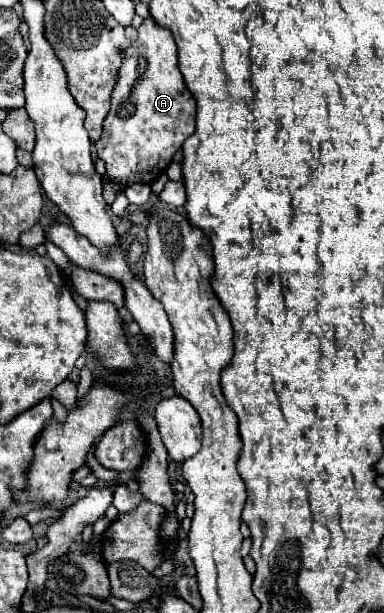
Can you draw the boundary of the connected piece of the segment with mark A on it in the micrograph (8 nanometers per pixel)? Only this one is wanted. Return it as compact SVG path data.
M152 17L138 27L138 39L132 43L118 69L118 81L112 91L112 105L102 125L102 135L94 143L96 155L106 163L104 201L114 203L134 183L152 183L170 165L174 153L186 137L194 133L196 103L184 85L178 69L178 51L172 33L160 29Z

